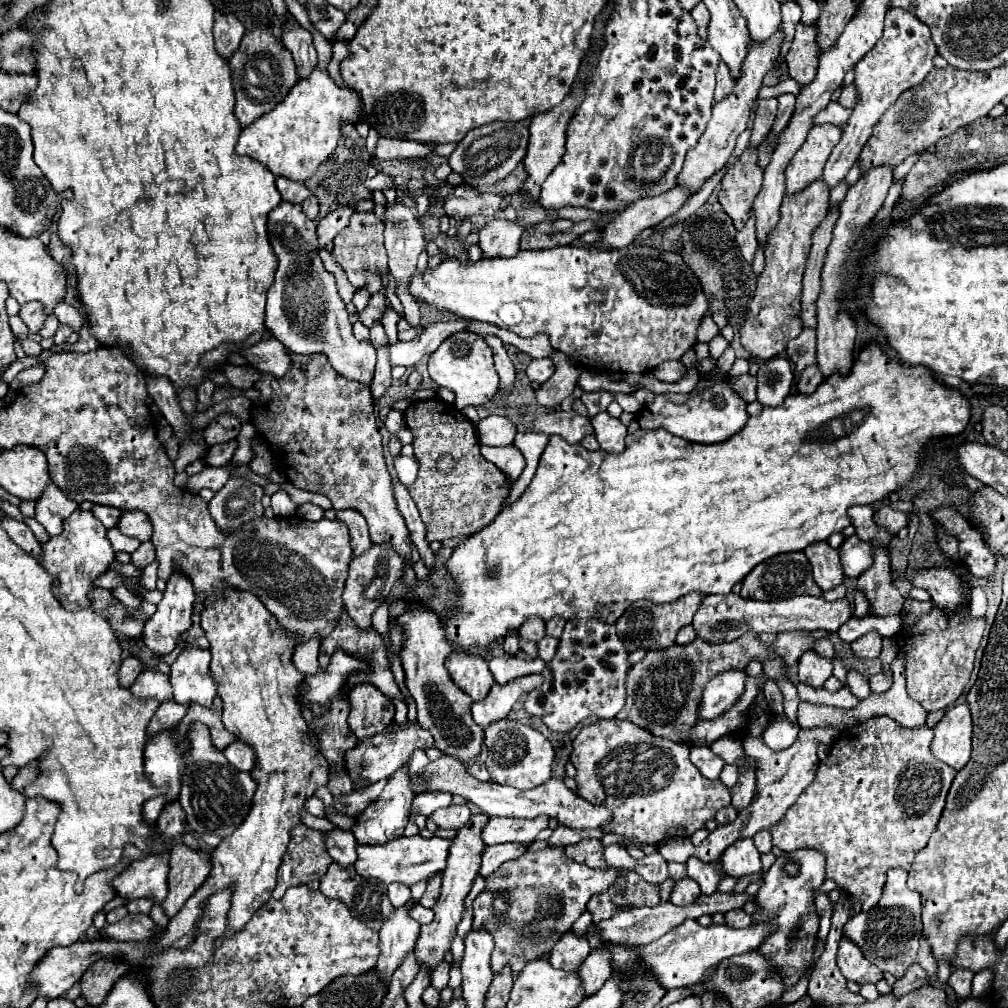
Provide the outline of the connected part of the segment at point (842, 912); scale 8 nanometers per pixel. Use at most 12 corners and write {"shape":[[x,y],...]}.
{"shape":[[838,908],[826,948],[810,974],[808,996],[816,1004],[862,1004],[846,990],[836,966],[842,928],[852,912]]}

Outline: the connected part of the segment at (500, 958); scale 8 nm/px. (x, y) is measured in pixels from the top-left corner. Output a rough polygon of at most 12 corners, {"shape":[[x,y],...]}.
{"shape":[[546,846],[504,862],[472,906],[492,972],[546,958],[616,868]]}

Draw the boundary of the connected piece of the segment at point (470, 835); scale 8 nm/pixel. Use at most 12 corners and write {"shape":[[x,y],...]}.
{"shape":[[486,814],[452,840],[434,920],[414,948],[432,972],[450,952],[464,898],[480,870]]}

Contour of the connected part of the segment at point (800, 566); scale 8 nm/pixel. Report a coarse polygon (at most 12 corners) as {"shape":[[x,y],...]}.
{"shape":[[804,552],[764,560],[740,596],[784,600],[822,596]]}

